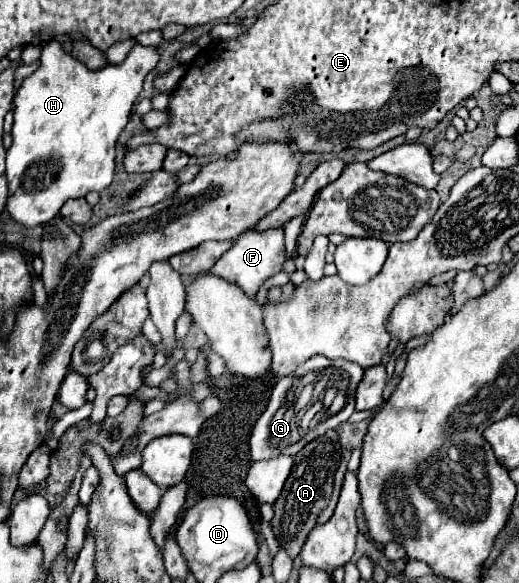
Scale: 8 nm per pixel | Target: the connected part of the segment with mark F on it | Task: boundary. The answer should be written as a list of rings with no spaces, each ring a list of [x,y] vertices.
[[[283,227],[265,229],[265,231],[251,229],[251,231],[245,231],[243,235],[239,235],[235,245],[215,263],[215,267],[211,267],[209,273],[219,275],[219,277],[227,279],[229,283],[239,285],[249,297],[255,297],[259,287],[269,277],[283,271],[285,261],[287,261],[287,255],[285,255],[285,243],[283,243]]]

